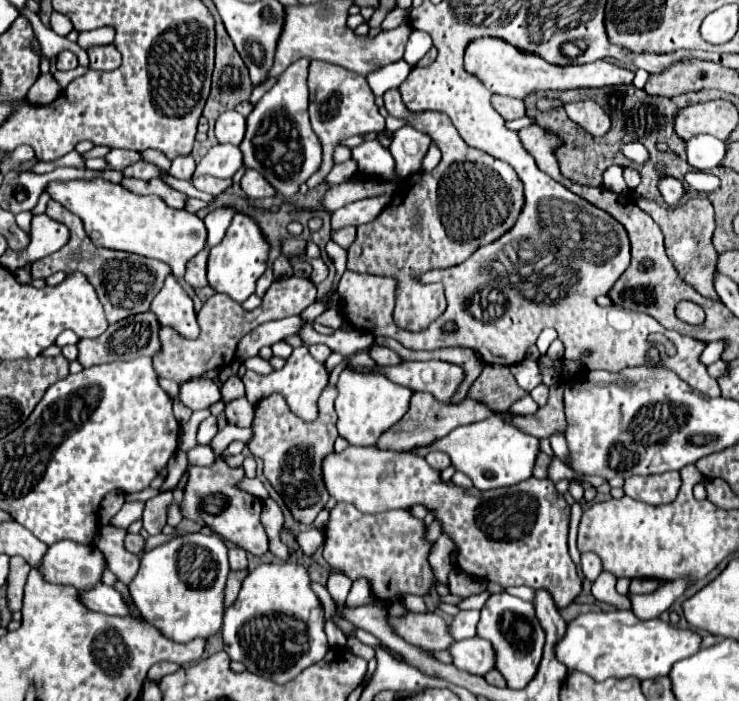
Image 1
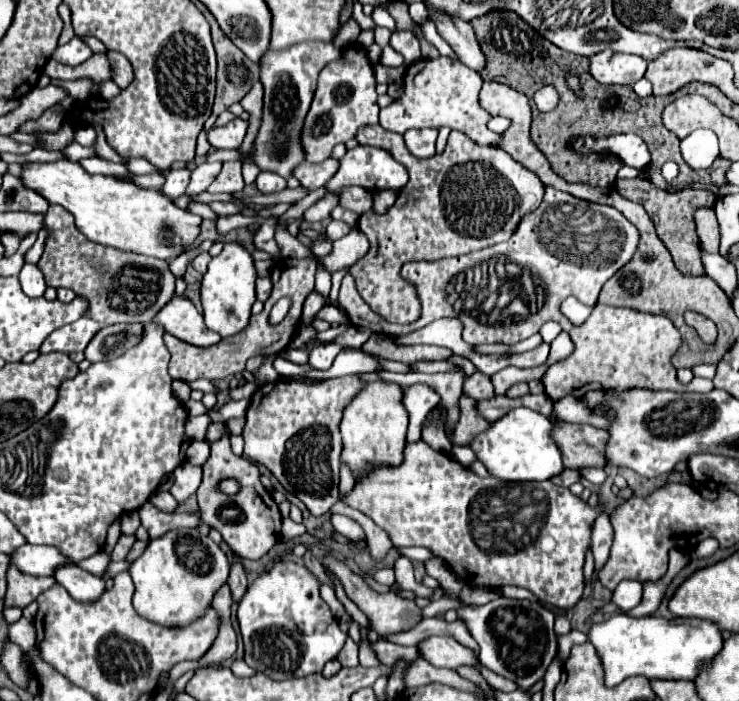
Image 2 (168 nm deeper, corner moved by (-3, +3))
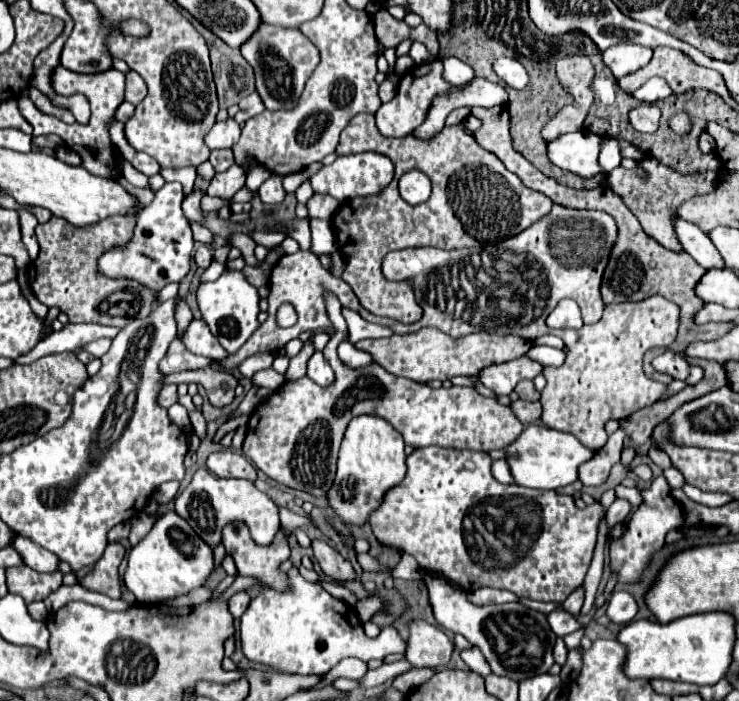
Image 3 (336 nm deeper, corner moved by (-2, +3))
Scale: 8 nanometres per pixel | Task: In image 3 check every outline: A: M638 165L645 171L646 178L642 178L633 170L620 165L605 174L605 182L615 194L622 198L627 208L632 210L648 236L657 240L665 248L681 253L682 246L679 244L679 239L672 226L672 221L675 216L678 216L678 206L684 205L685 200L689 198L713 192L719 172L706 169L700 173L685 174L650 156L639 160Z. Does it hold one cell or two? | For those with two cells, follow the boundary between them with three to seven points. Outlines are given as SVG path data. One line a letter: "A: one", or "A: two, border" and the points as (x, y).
A: one

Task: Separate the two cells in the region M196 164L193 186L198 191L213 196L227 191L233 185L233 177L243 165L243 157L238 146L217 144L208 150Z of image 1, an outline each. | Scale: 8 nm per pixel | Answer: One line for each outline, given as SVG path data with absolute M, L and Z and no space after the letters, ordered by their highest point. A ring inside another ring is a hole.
M217 144L208 150L196 164L194 178L211 175L218 178L233 177L243 165L243 157L238 146Z
M204 175L199 178L192 178L192 183L198 191L204 191L213 196L218 196L233 185L233 179Z

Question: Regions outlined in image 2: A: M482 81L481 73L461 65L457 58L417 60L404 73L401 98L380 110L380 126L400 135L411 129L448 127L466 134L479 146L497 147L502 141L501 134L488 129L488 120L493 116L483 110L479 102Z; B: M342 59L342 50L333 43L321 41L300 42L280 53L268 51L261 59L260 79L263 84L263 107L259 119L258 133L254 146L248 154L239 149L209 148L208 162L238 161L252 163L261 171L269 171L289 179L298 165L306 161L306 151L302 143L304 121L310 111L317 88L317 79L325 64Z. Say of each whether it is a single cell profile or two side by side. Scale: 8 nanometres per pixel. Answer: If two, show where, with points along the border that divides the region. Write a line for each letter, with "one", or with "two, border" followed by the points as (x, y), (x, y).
A: one
B: one

